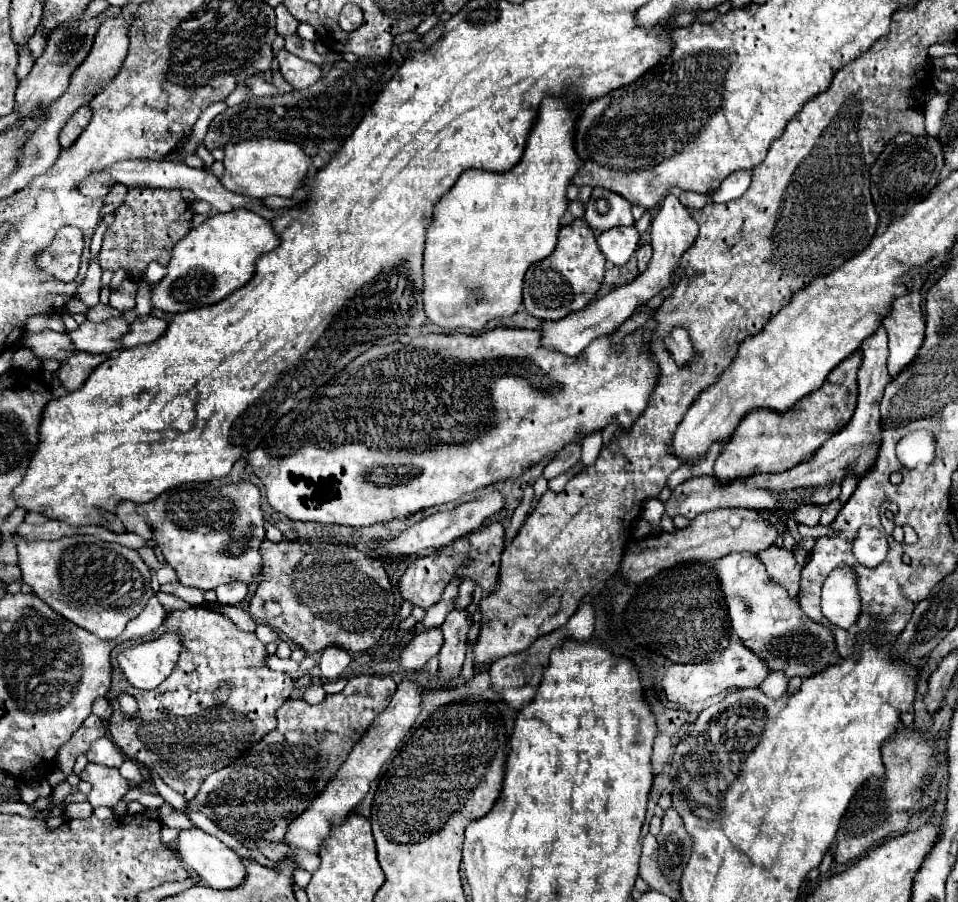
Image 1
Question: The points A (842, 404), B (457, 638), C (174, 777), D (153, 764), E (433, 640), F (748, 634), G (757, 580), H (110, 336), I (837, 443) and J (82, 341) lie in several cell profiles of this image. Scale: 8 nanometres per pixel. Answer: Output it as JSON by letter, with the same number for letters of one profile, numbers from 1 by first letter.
{"A":1,"B":2,"C":3,"D":3,"E":4,"F":5,"G":5,"H":6,"I":7,"J":6}

